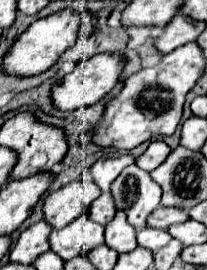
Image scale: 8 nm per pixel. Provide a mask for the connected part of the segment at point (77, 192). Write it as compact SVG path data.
M93 180L71 182L57 192L51 192L43 204L45 222L49 222L53 228L65 228L69 222L81 216L99 194L101 188Z

